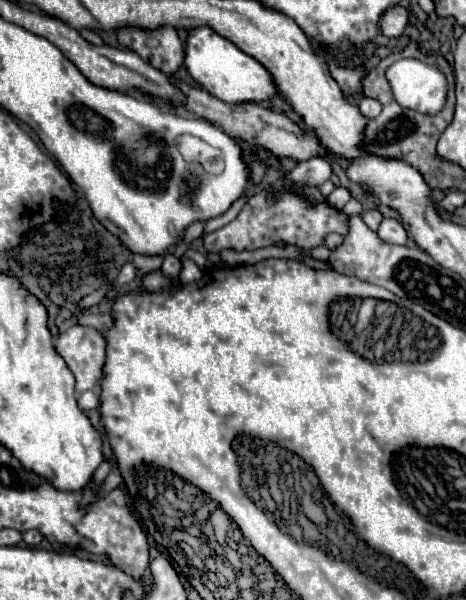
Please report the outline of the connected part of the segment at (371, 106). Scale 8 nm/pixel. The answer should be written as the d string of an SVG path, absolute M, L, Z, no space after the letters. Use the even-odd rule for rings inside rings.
M363 98L363 100L359 102L359 108L361 108L361 112L363 112L367 118L375 118L375 116L379 116L379 112L381 112L381 104L379 104L377 100L373 100L373 98Z

